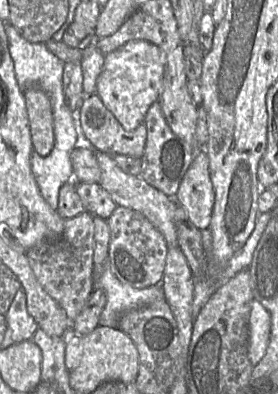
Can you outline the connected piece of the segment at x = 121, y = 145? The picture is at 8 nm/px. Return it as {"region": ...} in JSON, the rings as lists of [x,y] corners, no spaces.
{"region":[[[97,94],[87,95],[80,103],[77,115],[85,138],[96,151],[108,155],[127,155],[142,158],[147,139],[145,123],[141,123],[135,130],[126,131],[115,116],[105,107]]]}

